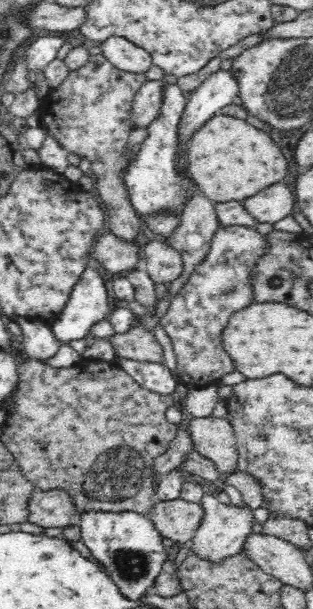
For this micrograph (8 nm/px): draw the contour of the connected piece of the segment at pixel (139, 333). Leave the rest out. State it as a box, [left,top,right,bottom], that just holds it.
[110,316,165,363]

